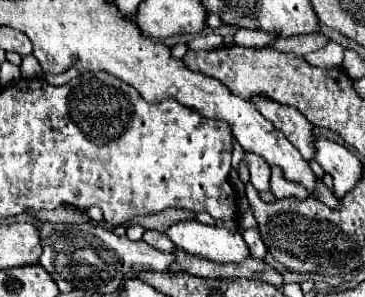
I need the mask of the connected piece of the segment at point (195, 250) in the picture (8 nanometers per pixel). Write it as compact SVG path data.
M186 220L170 226L166 236L188 254L218 264L236 264L250 256L242 234L222 226L206 226L196 220Z

